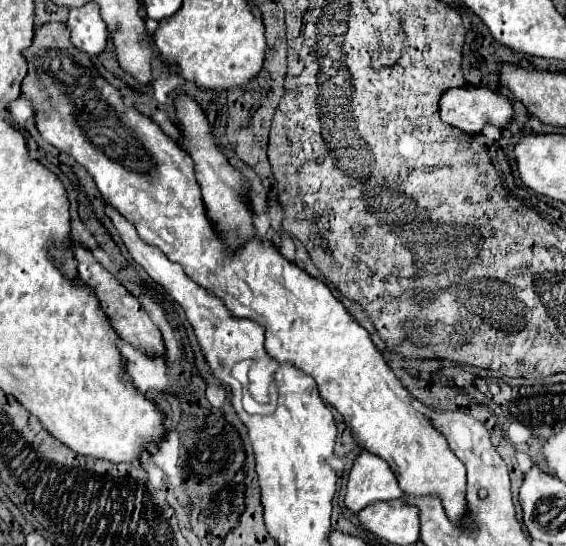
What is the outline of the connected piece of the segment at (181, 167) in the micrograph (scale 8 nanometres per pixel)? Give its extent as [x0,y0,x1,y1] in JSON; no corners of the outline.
[22,23,474,529]

